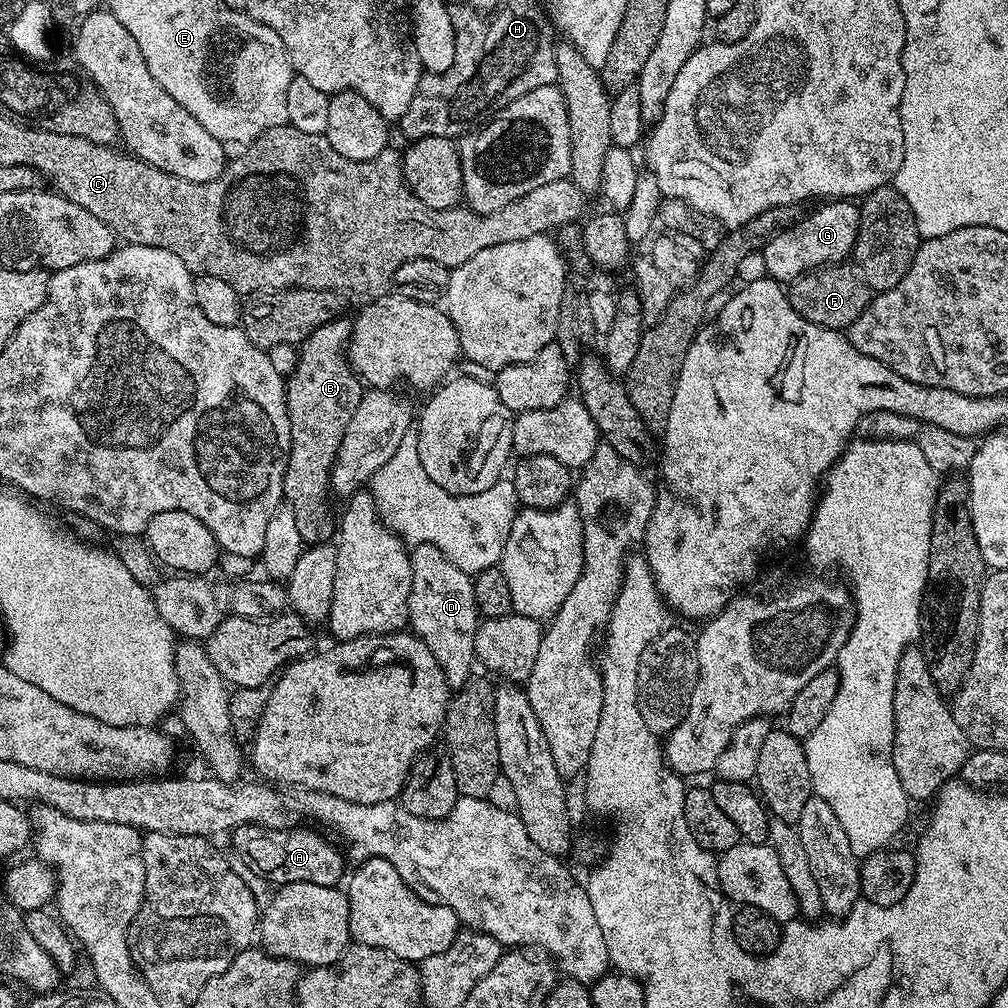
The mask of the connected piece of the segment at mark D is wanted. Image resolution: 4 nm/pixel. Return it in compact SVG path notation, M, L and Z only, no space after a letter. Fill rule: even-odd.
M418 544L411 549L412 558L412 585L410 586L410 598L408 599L408 624L411 631L426 646L430 646L430 654L438 658L438 666L442 666L442 674L446 678L449 689L455 690L473 675L472 664L476 660L474 650L474 638L478 627L478 613L474 602L472 590L473 577L467 572L458 570L442 550L433 544Z

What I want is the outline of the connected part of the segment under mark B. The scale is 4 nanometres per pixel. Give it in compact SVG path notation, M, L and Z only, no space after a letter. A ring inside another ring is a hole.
M344 318L332 320L312 332L299 349L300 357L296 360L296 369L293 370L292 377L289 375L286 380L290 454L284 475L284 500L287 507L292 509L298 534L302 534L305 545L308 546L329 543L337 531L338 520L335 515L332 517L332 504L328 501L328 496L330 497L332 492L332 467L340 449L342 434L346 434L346 426L350 426L350 418L354 418L354 410L358 410L358 402L366 391L361 377L357 376L348 362L346 349L350 333L351 323Z

